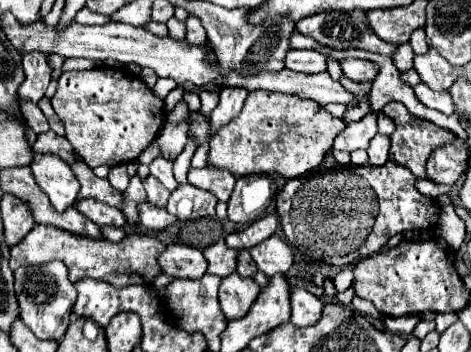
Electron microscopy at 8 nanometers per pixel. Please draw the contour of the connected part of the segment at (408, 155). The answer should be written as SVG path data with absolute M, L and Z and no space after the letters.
M391 101L387 103L383 109L381 109L387 117L391 117L395 121L395 133L389 137L391 139L391 149L389 149L389 161L397 163L397 165L403 165L407 167L415 177L421 177L423 173L423 167L427 163L427 157L439 149L441 145L449 145L449 141L455 139L455 135L449 131L449 129L443 129L431 121L425 121L425 119L419 119L415 115L411 115L403 103L397 103L397 101Z

